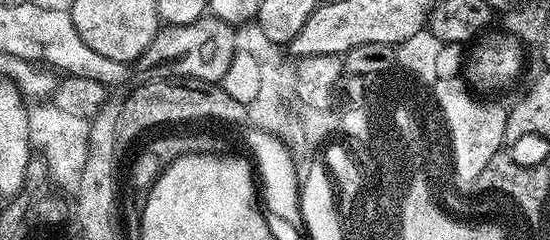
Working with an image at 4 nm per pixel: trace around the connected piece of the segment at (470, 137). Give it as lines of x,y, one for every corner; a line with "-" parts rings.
444,45
437,58
437,67
441,77
437,92
443,107
446,110
446,122
448,134
455,137
455,158
458,158
459,173
462,177
474,176
479,168
477,151
486,150
486,156
491,157
499,153
505,145
505,123
507,122
508,110
502,109
495,101
478,101
478,96
473,95
472,90
466,84
451,83
460,76
461,66
464,63
464,46

